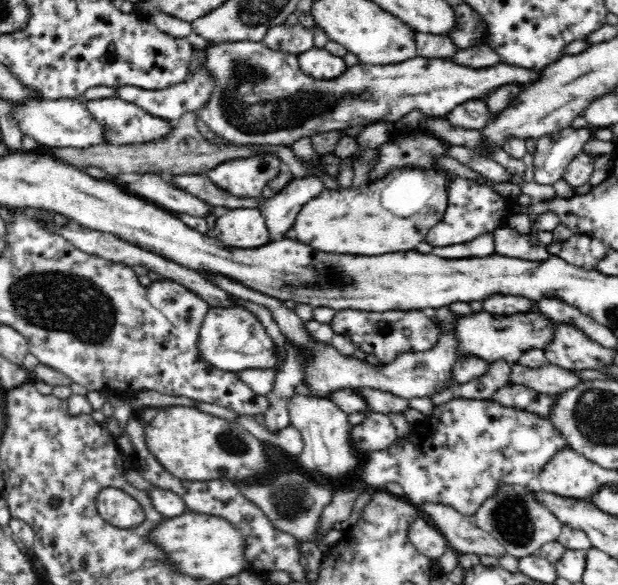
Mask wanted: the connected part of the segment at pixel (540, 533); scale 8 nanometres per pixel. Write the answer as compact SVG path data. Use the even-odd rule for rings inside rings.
M503 485L491 495L474 514L476 524L492 535L505 548L506 553L513 557L525 557L540 553L541 547L549 541L558 541L562 527L564 526L540 503L533 491L520 485Z

